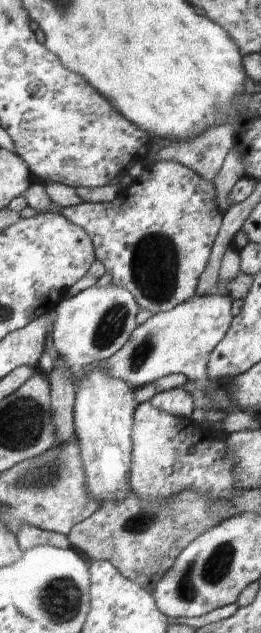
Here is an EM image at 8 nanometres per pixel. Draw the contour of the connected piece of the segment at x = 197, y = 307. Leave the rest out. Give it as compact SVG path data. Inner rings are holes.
M215 292L210 296L194 295L185 303L178 304L168 312L160 312L150 316L142 326L133 332L124 347L120 348L110 359L96 363L96 368L106 370L110 376L130 384L132 388L146 386L146 384L156 383L172 373L182 374L188 377L188 382L198 386L202 392L208 384L208 364L214 348L228 334L233 322L233 299L229 294L218 294Z

